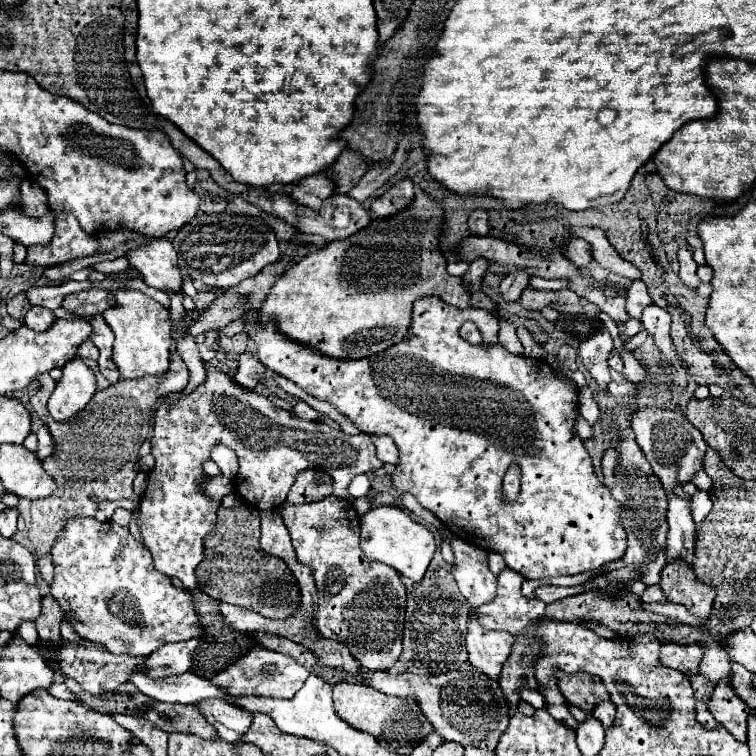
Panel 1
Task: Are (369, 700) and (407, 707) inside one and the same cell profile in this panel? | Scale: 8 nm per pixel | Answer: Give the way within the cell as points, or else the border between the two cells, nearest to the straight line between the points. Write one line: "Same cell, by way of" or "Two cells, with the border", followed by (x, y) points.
Same cell, by way of (374, 707)

